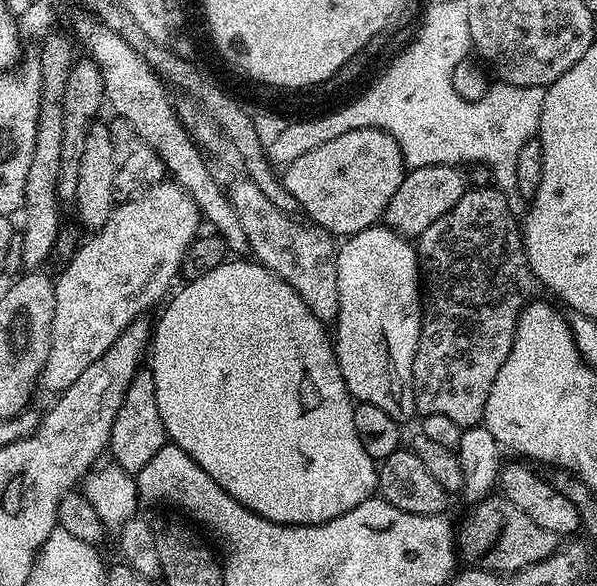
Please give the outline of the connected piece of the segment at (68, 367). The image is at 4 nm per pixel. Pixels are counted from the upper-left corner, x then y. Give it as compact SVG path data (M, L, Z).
M171 181L155 183L153 187L137 195L136 198L123 200L119 205L112 208L106 225L102 225L95 234L93 234L96 235L93 239L88 239L85 243L83 240L83 242L77 246L76 250L72 252L67 262L65 262L69 263L65 265L64 272L58 277L55 276L54 282L56 284L56 292L54 293L54 317L57 321L62 320L62 323L64 319L64 343L60 340L60 337L54 337L50 341L50 357L46 357L44 371L39 377L39 382L42 384L42 387L45 387L48 391L62 393L67 387L74 385L74 381L78 381L81 369L90 369L90 365L94 365L94 361L98 361L104 356L106 349L110 349L110 345L114 345L114 341L118 341L120 334L122 334L135 319L141 318L145 313L148 313L144 311L150 310L156 302L159 304L161 300L169 294L168 286L170 286L171 283L175 281L176 277L178 278L181 274L181 265L188 247L197 236L201 234L202 228L200 228L200 225L202 226L201 204L187 195L177 183Z

